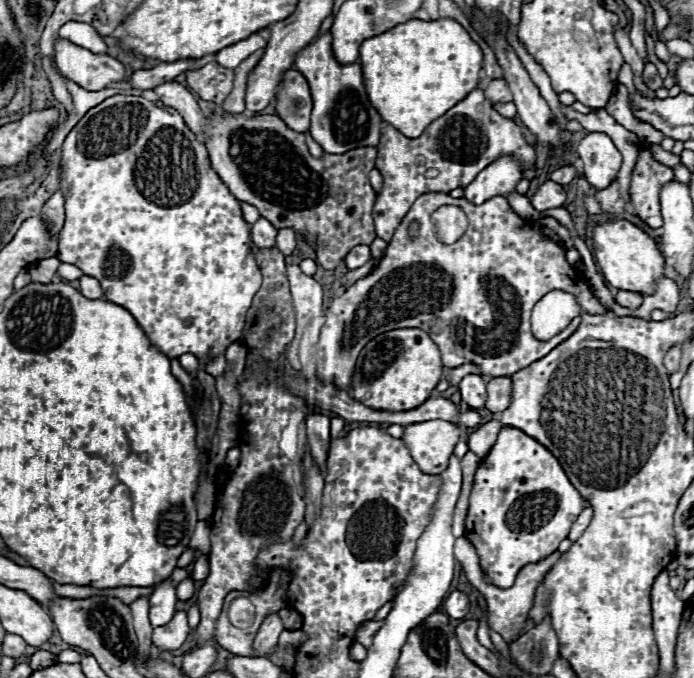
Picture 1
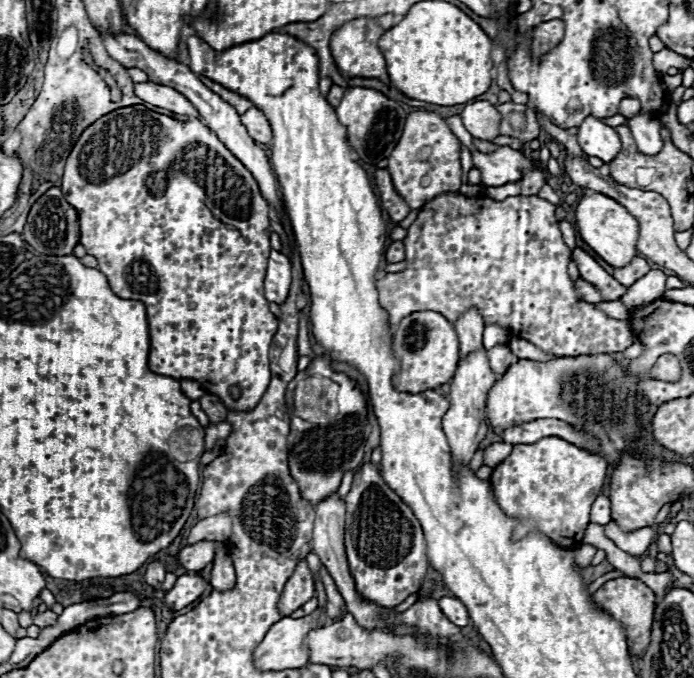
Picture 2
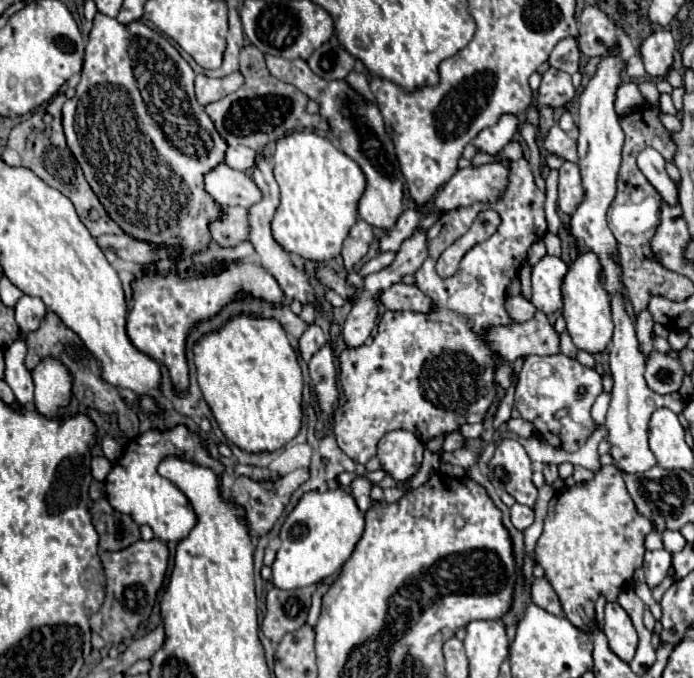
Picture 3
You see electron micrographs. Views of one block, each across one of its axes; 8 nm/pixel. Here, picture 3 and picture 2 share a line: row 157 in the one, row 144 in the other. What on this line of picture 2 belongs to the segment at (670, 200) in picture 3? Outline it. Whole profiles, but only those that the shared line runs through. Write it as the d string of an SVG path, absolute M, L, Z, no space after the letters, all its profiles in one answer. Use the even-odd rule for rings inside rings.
M634 114L632 118L626 118L634 138L636 138L636 144L638 148L644 152L644 154L658 154L660 148L662 148L662 138L660 138L660 124L656 122L654 116L650 114Z

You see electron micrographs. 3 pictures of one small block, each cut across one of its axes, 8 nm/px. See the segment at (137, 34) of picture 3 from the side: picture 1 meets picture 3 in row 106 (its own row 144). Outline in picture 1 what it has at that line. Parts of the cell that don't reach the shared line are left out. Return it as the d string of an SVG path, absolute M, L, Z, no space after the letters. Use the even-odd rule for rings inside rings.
M112 96L112 98L106 98L102 104L90 108L86 112L86 116L66 136L64 146L62 146L60 164L62 164L60 188L62 188L64 198L66 198L66 216L68 218L66 218L66 224L60 232L58 254L56 256L62 262L78 266L84 274L98 278L100 284L102 284L106 300L108 302L118 302L120 306L124 306L136 318L136 322L140 324L140 328L148 336L150 344L158 352L166 354L168 358L180 358L182 354L194 354L202 364L206 364L210 348L214 348L212 354L216 354L216 356L224 354L226 348L242 336L246 312L252 304L254 294L260 290L262 274L260 274L260 268L258 268L254 252L252 252L250 224L242 216L240 202L226 188L226 184L222 184L220 176L212 170L206 146L202 142L198 142L194 132L184 124L182 116L176 110L164 106L162 102L156 104L156 102L150 102L150 100L140 98L140 96Z

